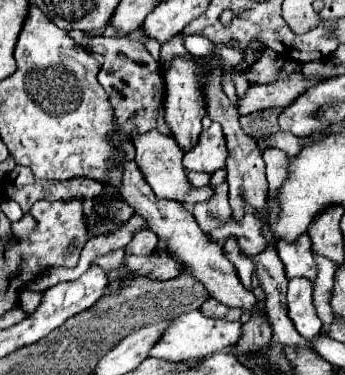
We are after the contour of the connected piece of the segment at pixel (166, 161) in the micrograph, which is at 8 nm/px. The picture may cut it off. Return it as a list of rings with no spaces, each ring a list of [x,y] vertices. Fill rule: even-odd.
[[[151,130],[147,134],[133,136],[133,146],[135,146],[135,152],[137,152],[137,166],[139,166],[139,170],[143,172],[145,180],[149,182],[149,186],[153,188],[153,192],[157,196],[177,200],[177,202],[181,202],[183,206],[189,206],[189,208],[193,204],[205,202],[205,200],[209,200],[209,196],[213,196],[213,186],[193,188],[189,184],[189,178],[187,178],[185,168],[181,164],[185,152],[181,152],[181,148],[177,148],[177,142],[171,136],[163,136],[161,132]]]

